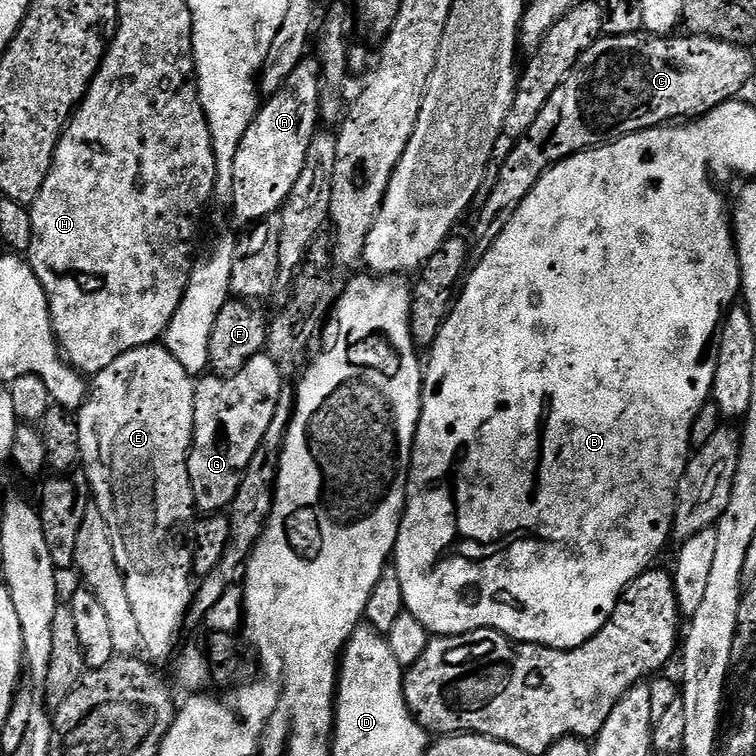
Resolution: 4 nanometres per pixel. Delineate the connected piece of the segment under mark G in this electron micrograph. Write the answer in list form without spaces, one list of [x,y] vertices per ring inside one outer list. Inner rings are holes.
[[[261,354],[250,358],[250,362],[242,366],[242,370],[227,378],[219,374],[204,374],[196,380],[194,438],[192,450],[188,453],[188,469],[196,508],[204,511],[204,514],[220,514],[231,509],[244,471],[250,466],[250,458],[254,458],[262,438],[266,438],[266,430],[270,430],[270,422],[274,422],[274,414],[280,401],[285,399],[283,375],[285,376],[285,373],[272,356]]]

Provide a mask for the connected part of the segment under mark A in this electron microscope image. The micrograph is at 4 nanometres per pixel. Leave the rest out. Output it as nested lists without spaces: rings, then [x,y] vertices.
[[[304,59],[290,74],[290,78],[286,78],[284,85],[281,86],[277,92],[271,93],[271,95],[261,103],[260,113],[254,118],[254,122],[250,122],[246,134],[242,134],[242,142],[238,146],[238,154],[234,154],[234,166],[230,173],[230,179],[232,179],[232,212],[238,219],[245,220],[245,225],[251,226],[264,220],[267,216],[277,215],[280,209],[284,207],[290,190],[294,190],[294,182],[298,182],[298,174],[302,174],[302,166],[306,166],[306,150],[310,150],[310,142],[316,137],[318,131],[318,125],[316,125],[316,123],[321,123],[322,120],[322,91],[320,92],[320,84],[322,85],[322,69],[319,59]]]

